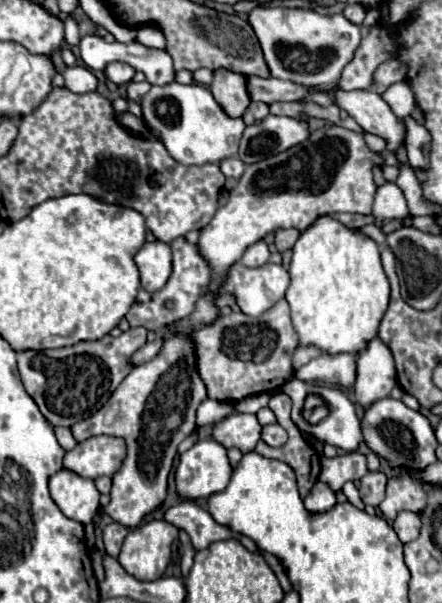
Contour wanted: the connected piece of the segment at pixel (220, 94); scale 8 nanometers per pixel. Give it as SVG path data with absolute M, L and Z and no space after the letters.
M217 70L213 72L213 78L211 94L215 96L217 104L225 110L227 116L241 118L251 102L245 88L245 78L229 70Z

